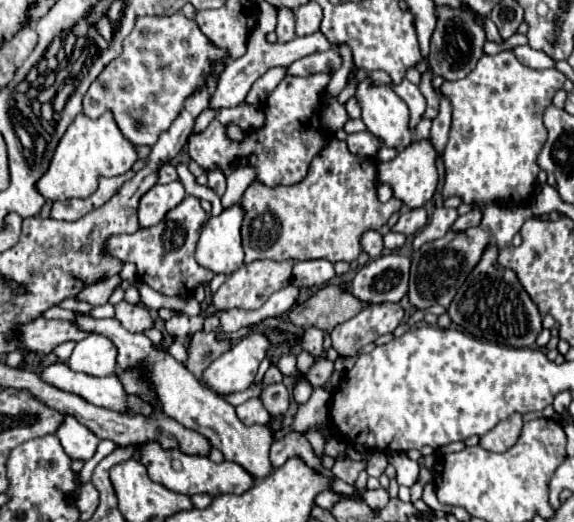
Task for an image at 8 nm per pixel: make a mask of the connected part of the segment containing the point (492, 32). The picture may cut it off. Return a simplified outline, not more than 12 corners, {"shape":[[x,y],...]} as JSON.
{"shape":[[481,17],[487,41],[501,43],[495,23],[489,17]]}

